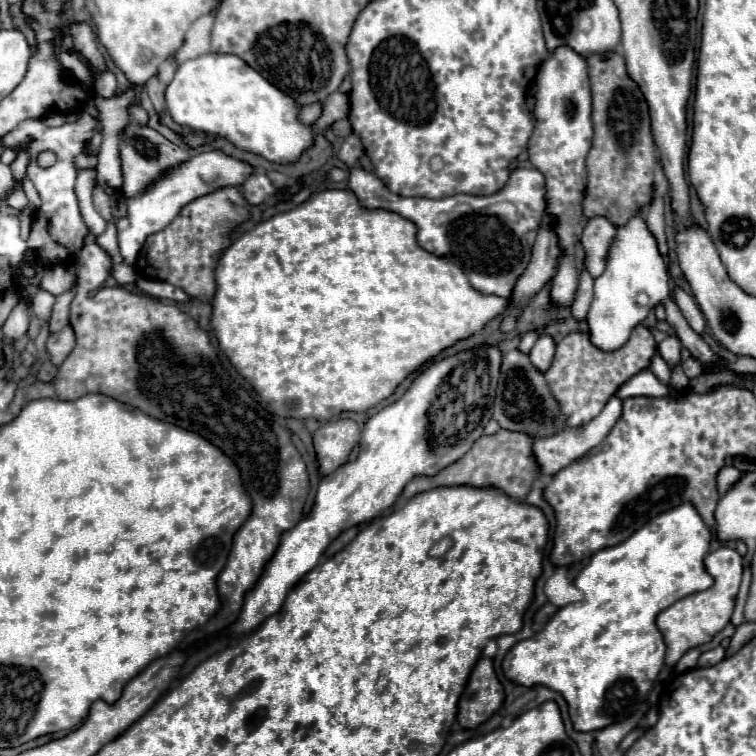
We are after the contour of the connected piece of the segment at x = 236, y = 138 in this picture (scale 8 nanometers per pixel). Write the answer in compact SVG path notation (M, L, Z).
M206 53L182 63L164 97L168 113L178 125L224 137L238 149L258 153L274 163L294 163L314 143L312 129L296 119L294 101L236 55Z

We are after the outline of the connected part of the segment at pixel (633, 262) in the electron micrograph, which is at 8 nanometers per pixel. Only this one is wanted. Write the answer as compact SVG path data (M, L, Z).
M636 215L630 219L624 227L616 229L614 243L610 247L610 257L606 271L594 281L594 301L588 311L588 337L592 345L596 345L600 351L616 351L620 349L628 339L630 333L638 323L646 319L646 315L658 305L666 305L666 321L676 331L676 337L680 343L702 363L710 363L716 359L716 355L710 351L708 343L696 335L690 325L686 323L684 315L678 311L678 305L670 299L670 287L668 287L668 271L662 255L658 253L656 239L650 235L644 219Z

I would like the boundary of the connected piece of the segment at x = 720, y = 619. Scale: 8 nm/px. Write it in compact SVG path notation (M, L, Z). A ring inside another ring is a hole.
M720 547L706 555L704 559L706 571L712 575L714 585L706 591L700 591L696 595L688 595L662 611L656 619L656 625L664 637L666 643L666 663L676 665L676 661L694 647L700 647L704 643L710 643L712 637L726 627L730 621L730 615L734 611L734 599L738 595L738 587L742 581L742 557L738 551L730 547Z

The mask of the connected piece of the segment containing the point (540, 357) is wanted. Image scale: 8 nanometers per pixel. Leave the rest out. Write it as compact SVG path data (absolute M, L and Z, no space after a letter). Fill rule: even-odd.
M540 337L534 345L534 349L530 351L530 361L532 365L538 369L538 371L548 371L550 365L552 365L552 359L554 359L554 341L550 337Z

